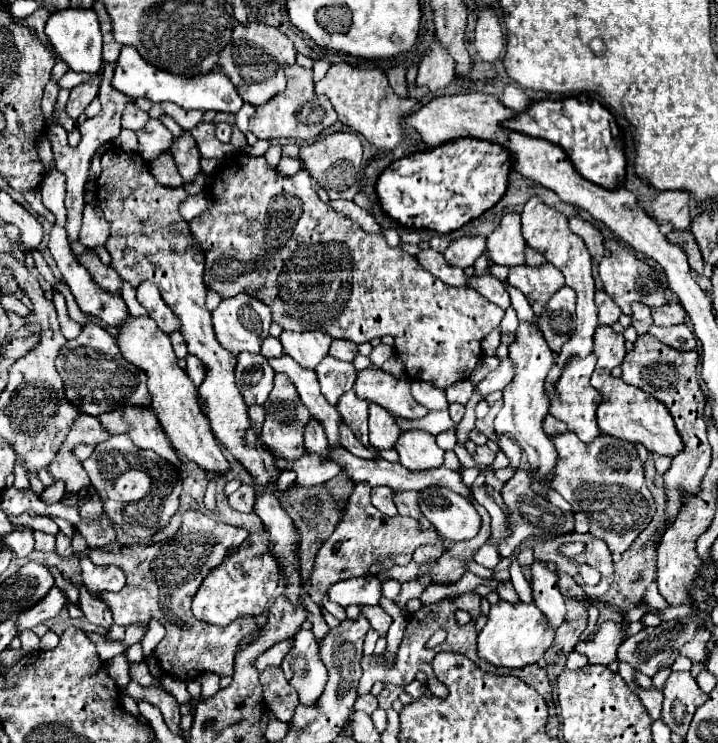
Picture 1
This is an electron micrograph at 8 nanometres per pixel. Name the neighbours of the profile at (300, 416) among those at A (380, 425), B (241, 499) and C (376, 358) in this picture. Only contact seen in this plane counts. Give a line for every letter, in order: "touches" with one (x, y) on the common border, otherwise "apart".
A: apart
B: apart
C: apart

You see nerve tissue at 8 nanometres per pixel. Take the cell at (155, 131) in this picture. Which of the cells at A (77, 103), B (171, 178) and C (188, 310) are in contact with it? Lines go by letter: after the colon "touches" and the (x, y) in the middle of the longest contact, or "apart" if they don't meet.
A: apart
B: touches (157, 156)
C: touches (142, 157)

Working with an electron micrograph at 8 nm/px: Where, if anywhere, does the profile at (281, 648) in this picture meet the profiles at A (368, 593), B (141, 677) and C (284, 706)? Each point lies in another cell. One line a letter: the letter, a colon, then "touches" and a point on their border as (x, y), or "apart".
A: apart
B: apart
C: touches (270, 665)

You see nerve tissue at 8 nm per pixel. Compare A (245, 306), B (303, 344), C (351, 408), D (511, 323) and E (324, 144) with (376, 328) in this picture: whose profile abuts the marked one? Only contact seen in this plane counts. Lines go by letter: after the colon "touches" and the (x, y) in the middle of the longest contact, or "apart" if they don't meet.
A: touches (255, 297)
B: touches (310, 330)
C: apart
D: touches (502, 319)
E: touches (310, 175)

